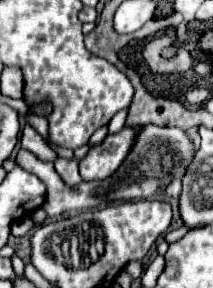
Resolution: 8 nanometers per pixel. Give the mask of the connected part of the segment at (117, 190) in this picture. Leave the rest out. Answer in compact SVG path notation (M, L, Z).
M139 125L137 127L137 137L135 143L121 163L121 167L115 171L115 175L103 179L103 181L89 181L89 183L79 183L77 187L67 185L59 173L53 169L51 161L41 161L37 155L33 155L27 149L21 149L17 153L17 163L25 169L35 173L37 177L43 179L47 185L47 199L43 203L43 211L47 217L57 217L63 215L65 211L89 211L97 209L97 201L129 201L129 199L151 199L155 195L161 195L163 189L173 181L181 179L193 161L195 147L193 139L179 127L159 127L159 125Z

